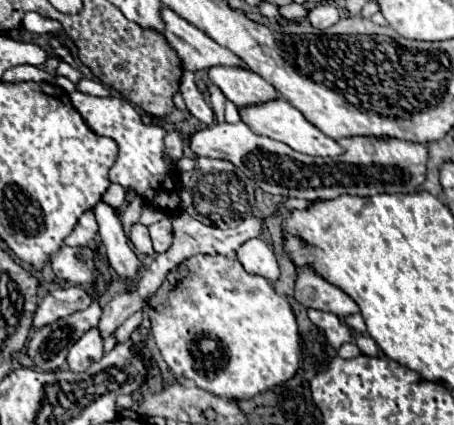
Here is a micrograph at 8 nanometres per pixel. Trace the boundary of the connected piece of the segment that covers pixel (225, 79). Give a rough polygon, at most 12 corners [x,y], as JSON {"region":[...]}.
{"region":[[214,65],[208,77],[236,107],[278,97],[250,69]]}

